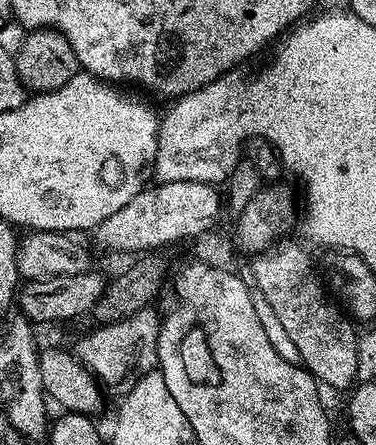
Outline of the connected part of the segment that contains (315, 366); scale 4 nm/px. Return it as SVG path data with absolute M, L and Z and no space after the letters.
M276 244L252 260L255 261L251 265L251 273L255 276L254 288L257 293L259 288L258 296L261 301L263 296L264 301L262 304L271 308L275 316L272 317L274 324L285 327L293 347L297 347L299 361L314 375L316 381L326 388L328 385L331 389L350 390L359 377L359 337L355 333L356 326L329 300L320 274L318 277L311 266L310 255L299 245L283 244Z

